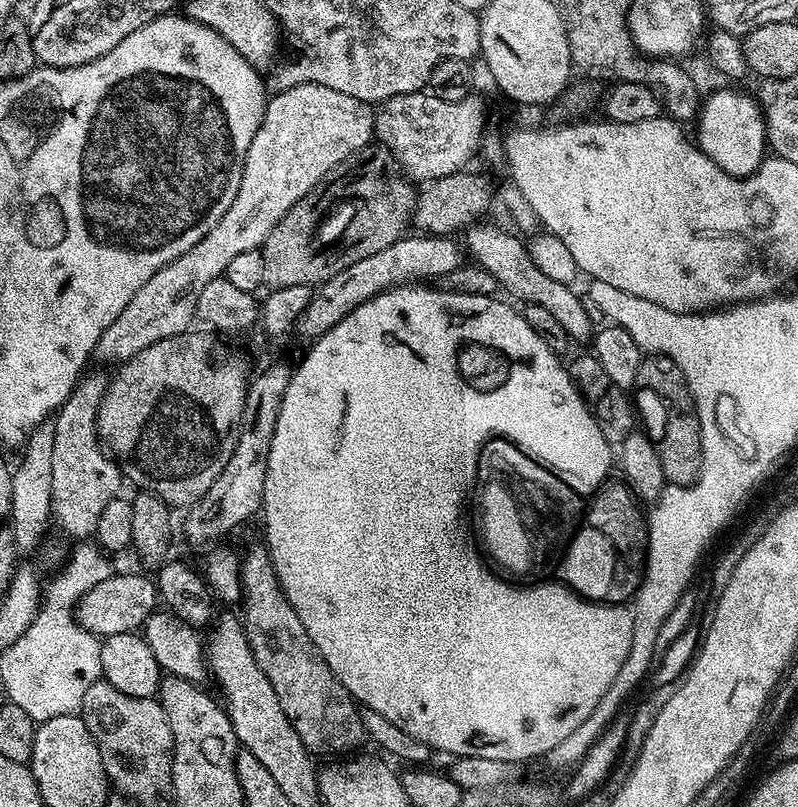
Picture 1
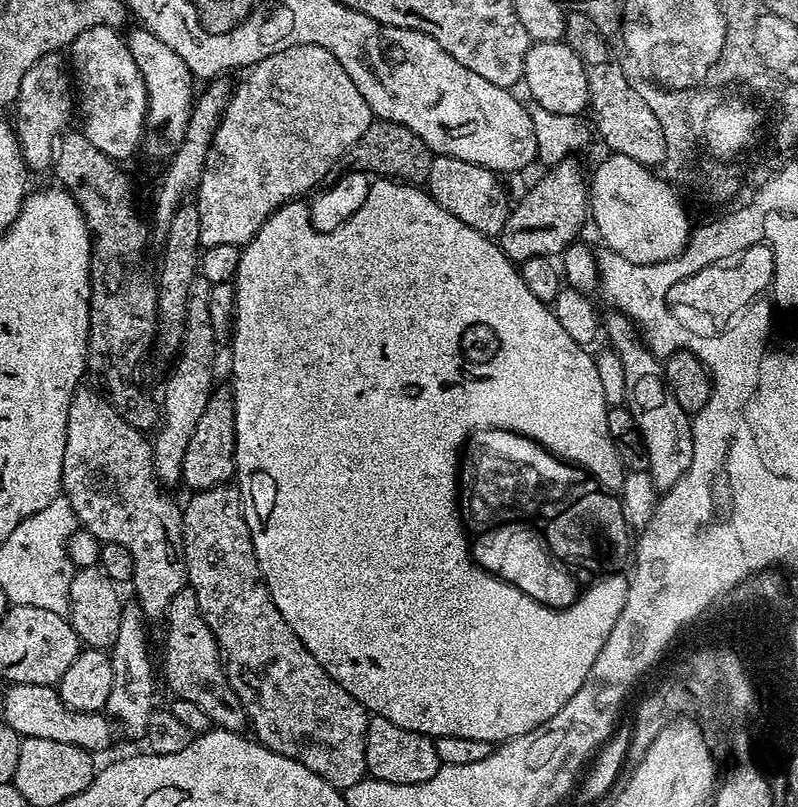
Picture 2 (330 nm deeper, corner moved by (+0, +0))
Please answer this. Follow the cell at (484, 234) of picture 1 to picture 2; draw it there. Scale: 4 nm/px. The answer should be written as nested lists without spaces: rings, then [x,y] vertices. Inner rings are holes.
[[[433,155],[426,191],[440,206],[454,214],[454,218],[466,222],[468,226],[474,226],[474,230],[478,230],[483,236],[499,237],[506,226],[510,199],[501,177],[488,168],[474,162],[462,162],[462,158]]]

